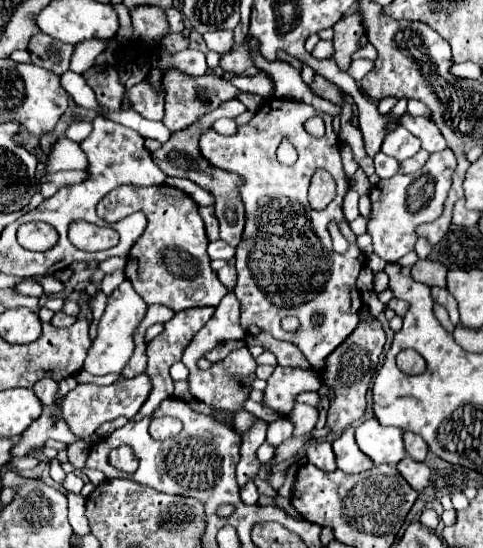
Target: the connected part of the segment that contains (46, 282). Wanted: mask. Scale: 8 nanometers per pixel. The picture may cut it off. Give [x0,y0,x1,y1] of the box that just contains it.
[29,275,63,295]

